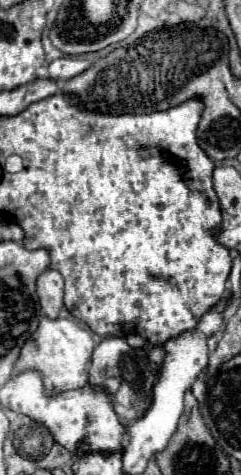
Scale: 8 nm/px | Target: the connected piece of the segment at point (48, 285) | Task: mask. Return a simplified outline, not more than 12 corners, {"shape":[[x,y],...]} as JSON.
{"shape":[[44,271],[36,293],[46,317],[62,309],[64,279],[58,271]]}

